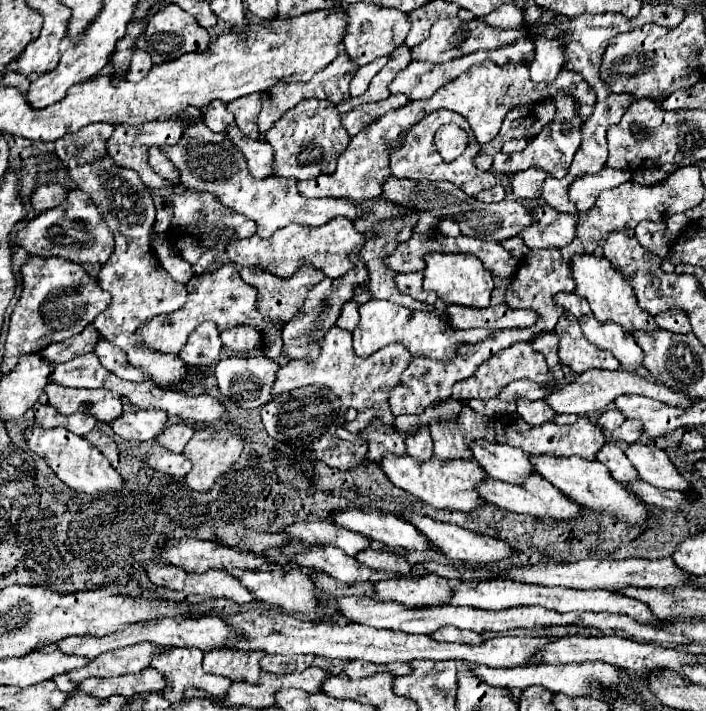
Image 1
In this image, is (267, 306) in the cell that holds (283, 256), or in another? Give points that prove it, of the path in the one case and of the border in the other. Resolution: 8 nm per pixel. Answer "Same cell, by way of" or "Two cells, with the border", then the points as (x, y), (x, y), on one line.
Two cells, with the border (239, 267), (255, 266), (264, 272), (274, 274), (275, 277), (291, 278), (305, 265), (311, 265), (313, 269), (322, 270), (326, 277)

